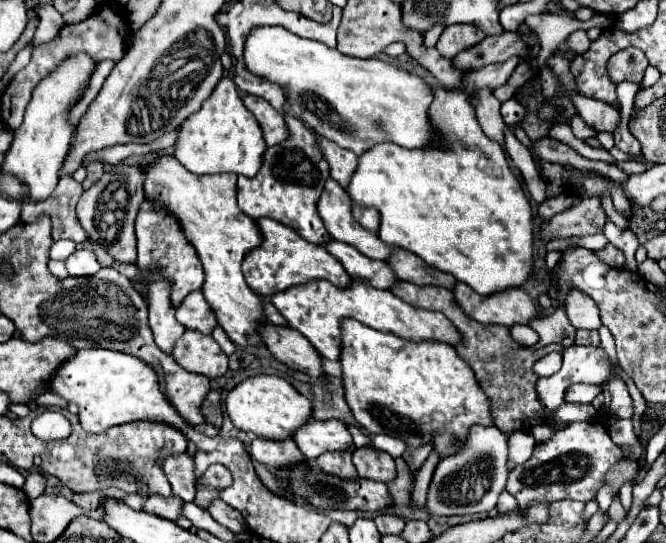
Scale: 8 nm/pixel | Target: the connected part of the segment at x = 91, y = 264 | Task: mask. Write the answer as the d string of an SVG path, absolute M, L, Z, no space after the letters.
M76 249L66 261L66 269L70 275L76 277L84 277L84 275L94 275L100 269L100 263L96 261L96 255L92 253L92 249Z

